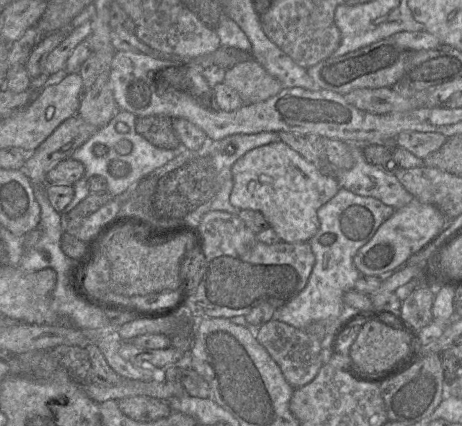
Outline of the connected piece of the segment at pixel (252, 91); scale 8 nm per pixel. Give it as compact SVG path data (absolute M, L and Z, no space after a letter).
M253 58L226 69L223 82L239 94L243 104L265 101L282 90L280 82Z

